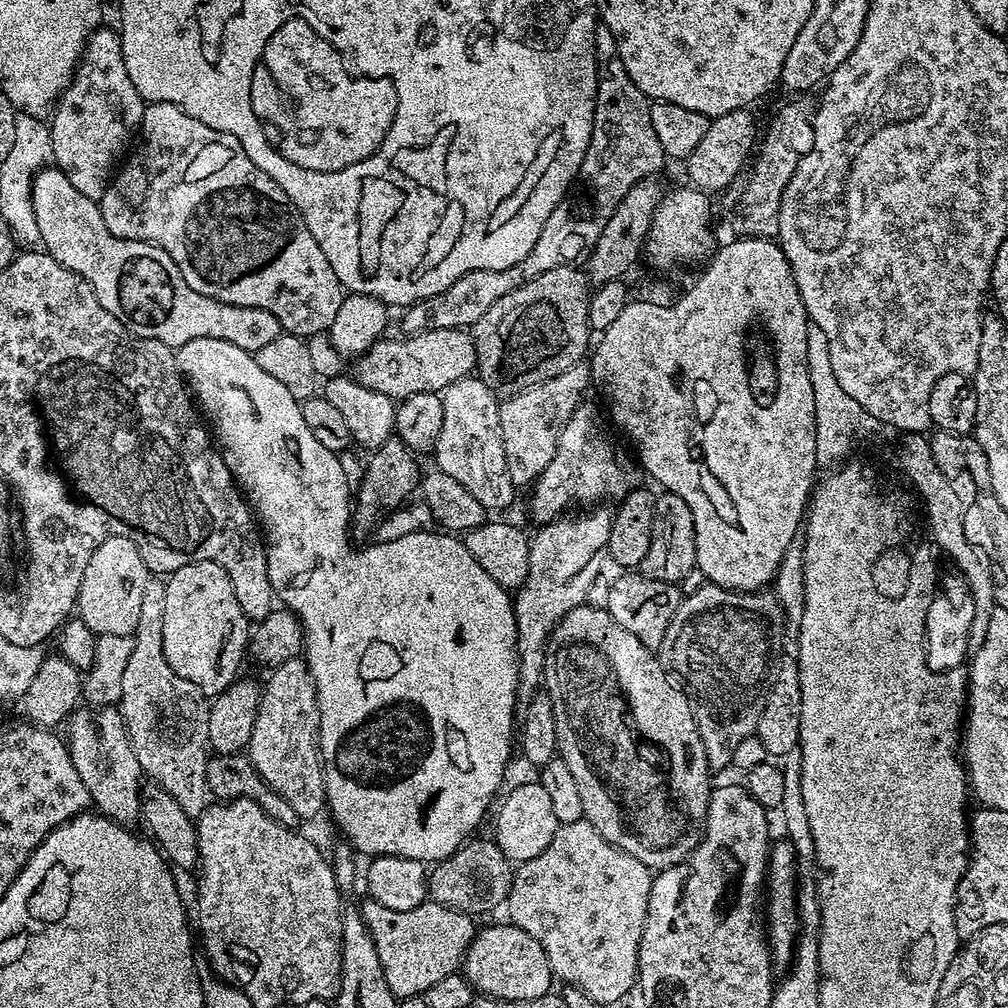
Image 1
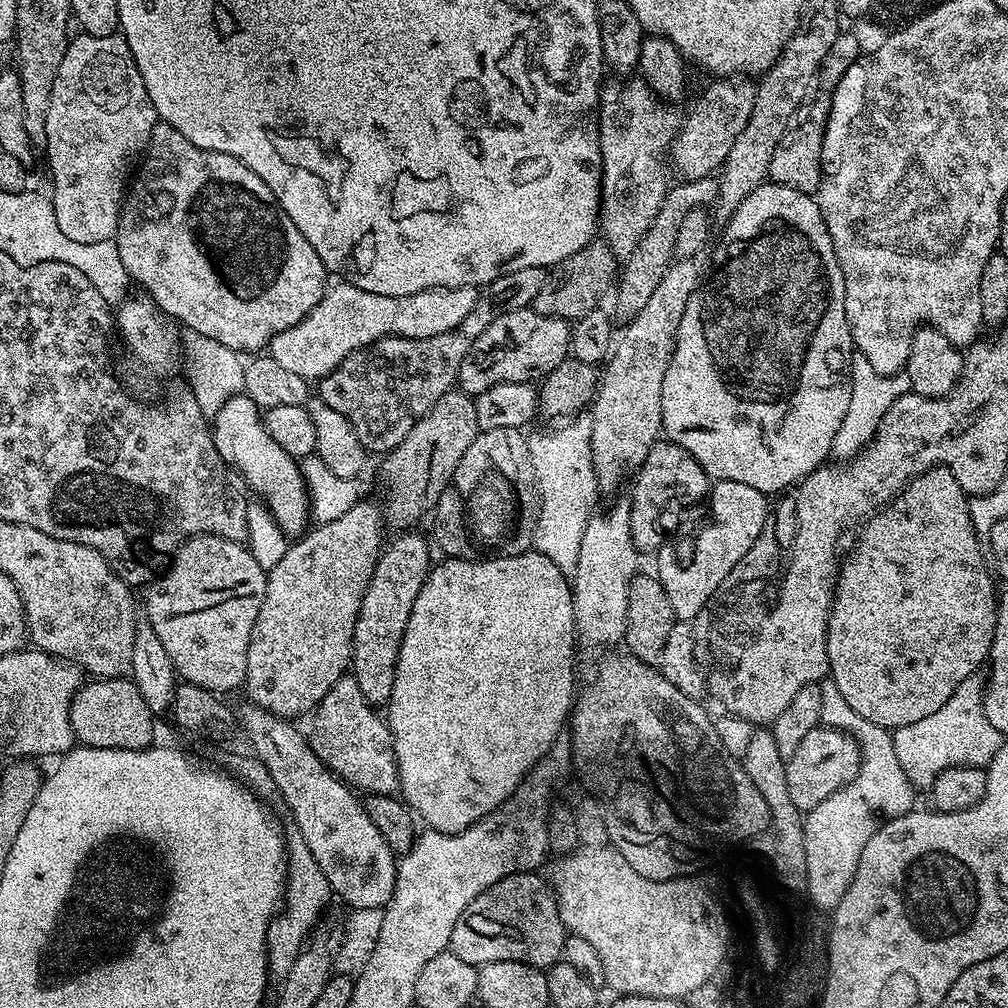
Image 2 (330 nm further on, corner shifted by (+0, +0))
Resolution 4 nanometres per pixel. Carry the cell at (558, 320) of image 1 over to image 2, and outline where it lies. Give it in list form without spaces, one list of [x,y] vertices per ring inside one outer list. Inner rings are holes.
[[[594,238],[582,250],[578,250],[570,258],[555,265],[554,278],[542,286],[538,298],[534,302],[537,312],[544,316],[557,316],[563,320],[574,322],[590,310],[601,307],[604,295],[609,295],[618,276],[618,258],[614,250],[602,238]]]

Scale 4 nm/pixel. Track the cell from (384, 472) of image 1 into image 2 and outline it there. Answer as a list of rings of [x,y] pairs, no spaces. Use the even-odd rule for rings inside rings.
[[[453,390],[442,394],[438,402],[383,457],[380,476],[384,479],[382,519],[389,529],[412,530],[420,519],[435,508],[438,498],[453,483],[458,462],[466,454],[466,446],[474,442],[478,426],[476,401],[468,393]]]

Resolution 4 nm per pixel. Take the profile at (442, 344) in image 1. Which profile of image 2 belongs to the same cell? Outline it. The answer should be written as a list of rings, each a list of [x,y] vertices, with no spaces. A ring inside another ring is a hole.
[[[535,307],[515,308],[513,312],[501,312],[489,319],[483,328],[476,334],[476,340],[470,346],[466,358],[460,367],[458,377],[459,391],[468,393],[475,398],[481,396],[490,386],[498,386],[506,382],[518,382],[519,384],[532,384],[543,381],[550,375],[563,360],[569,359],[570,338],[572,330],[569,321],[557,316],[544,316],[537,312]]]

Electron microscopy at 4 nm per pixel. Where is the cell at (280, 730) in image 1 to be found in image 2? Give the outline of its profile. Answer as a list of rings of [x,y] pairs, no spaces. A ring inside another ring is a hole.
[[[345,674],[311,713],[312,732],[307,733],[307,738],[317,758],[345,784],[364,794],[390,796],[399,789],[400,775],[387,719],[376,712],[379,711],[362,698],[354,677]]]

